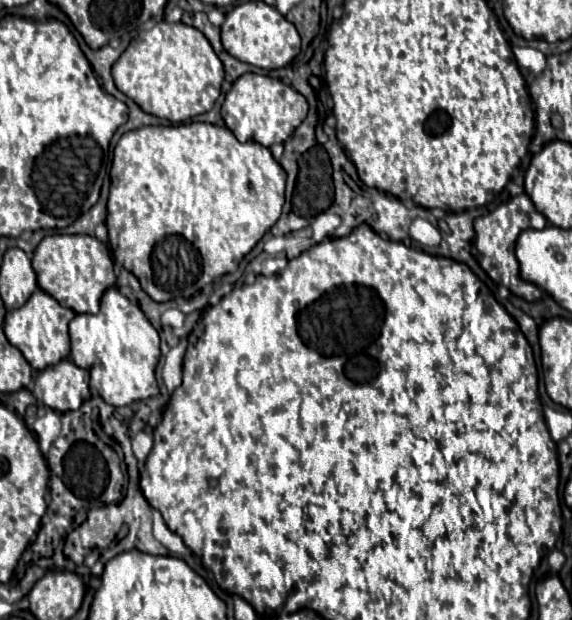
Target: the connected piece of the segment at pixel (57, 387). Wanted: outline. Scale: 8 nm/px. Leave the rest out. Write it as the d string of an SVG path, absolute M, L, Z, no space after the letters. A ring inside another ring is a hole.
M63 359L57 365L43 369L35 379L32 392L39 403L57 413L79 409L81 403L89 399L85 371L71 359Z

